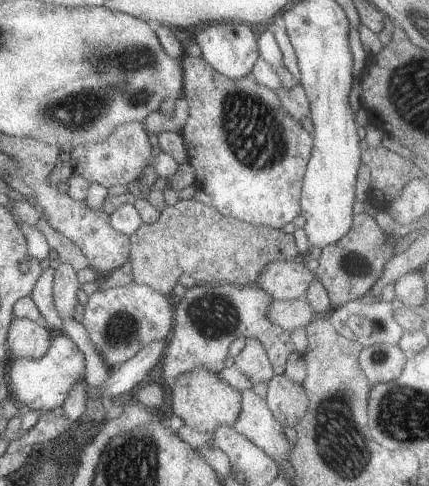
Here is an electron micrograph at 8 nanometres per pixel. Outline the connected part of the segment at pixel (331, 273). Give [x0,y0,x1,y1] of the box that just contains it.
[315,212,397,309]

